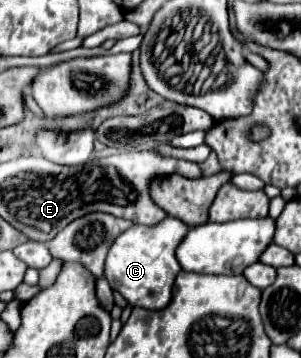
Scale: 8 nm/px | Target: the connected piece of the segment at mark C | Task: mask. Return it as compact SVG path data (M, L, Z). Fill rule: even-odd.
M167 217L157 225L133 225L123 231L111 245L105 261L103 277L109 281L111 289L121 293L129 305L143 309L163 309L171 301L173 281L181 271L175 249L183 241L187 225L179 219Z

